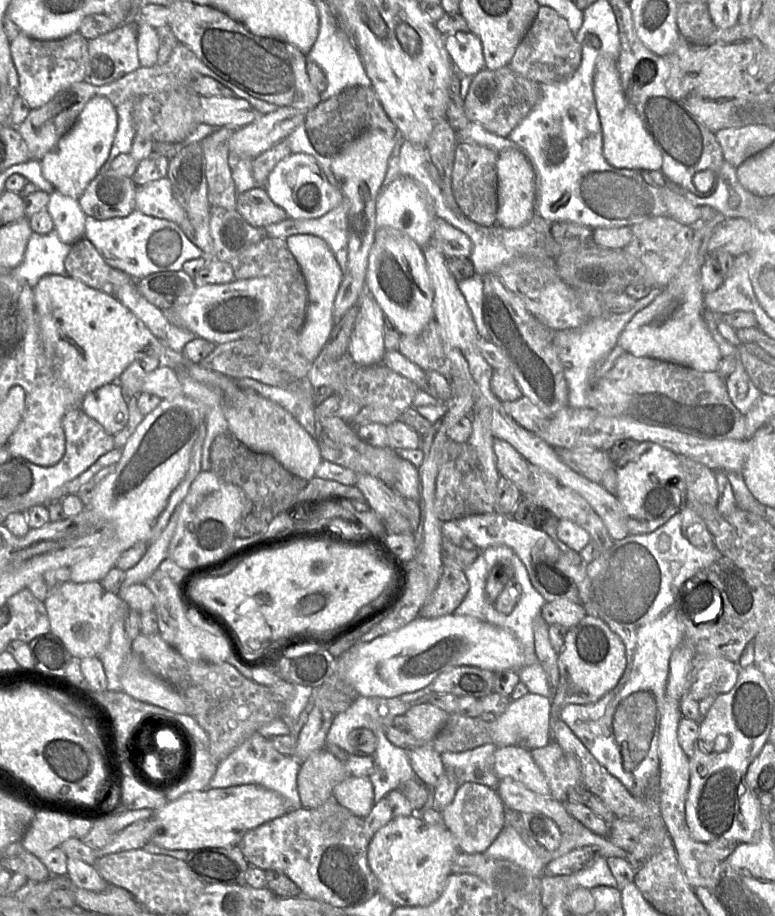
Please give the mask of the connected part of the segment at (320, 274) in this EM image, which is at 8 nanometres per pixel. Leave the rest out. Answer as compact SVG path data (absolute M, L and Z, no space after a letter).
M296 234L286 239L287 246L297 261L308 290L308 307L299 337L299 350L312 364L325 349L334 327L333 307L343 279L343 272L327 243L311 234Z

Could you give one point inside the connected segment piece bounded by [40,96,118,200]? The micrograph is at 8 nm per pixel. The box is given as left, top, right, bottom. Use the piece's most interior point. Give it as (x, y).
(76, 160)

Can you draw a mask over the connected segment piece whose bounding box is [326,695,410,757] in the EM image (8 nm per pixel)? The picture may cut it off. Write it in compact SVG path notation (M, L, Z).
M358 695L357 698L354 700L354 702L346 711L342 713L338 713L337 715L334 716L331 727L329 728L329 731L326 735L326 743L335 744L344 751L346 751L348 754L373 757L373 755L367 755L362 753L350 743L349 740L350 732L356 728L368 728L372 731L378 731L378 728L380 727L381 729L384 728L384 733L385 733L385 727L392 726L394 718L396 716L405 714L409 706L410 704L405 703L399 697L367 697L367 696Z

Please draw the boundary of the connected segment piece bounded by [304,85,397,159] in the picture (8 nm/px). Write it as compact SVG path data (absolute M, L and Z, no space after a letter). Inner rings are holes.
M361 85L348 86L328 100L318 103L307 113L304 125L316 152L330 159L369 130L380 130L392 138L396 138L397 134L396 125L383 109L374 89Z

